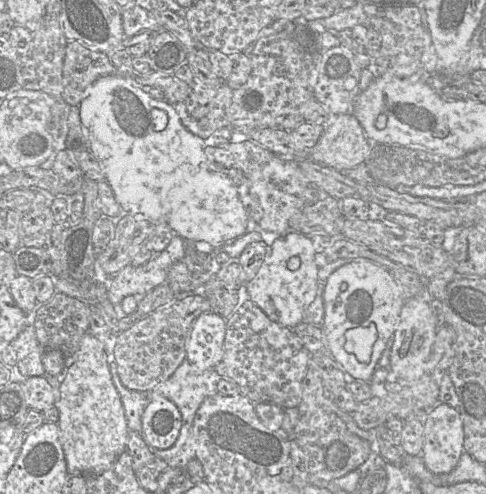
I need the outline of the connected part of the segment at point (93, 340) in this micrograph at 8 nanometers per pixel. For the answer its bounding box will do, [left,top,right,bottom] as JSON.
[55,332,129,476]

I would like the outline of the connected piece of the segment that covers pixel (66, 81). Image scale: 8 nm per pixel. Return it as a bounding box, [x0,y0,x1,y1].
[63,41,118,105]

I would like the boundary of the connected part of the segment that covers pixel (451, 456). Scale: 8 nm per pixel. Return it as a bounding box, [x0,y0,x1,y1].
[421,403,464,475]

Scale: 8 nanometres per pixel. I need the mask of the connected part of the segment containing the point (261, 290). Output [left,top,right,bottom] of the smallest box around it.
[246,232,319,329]

